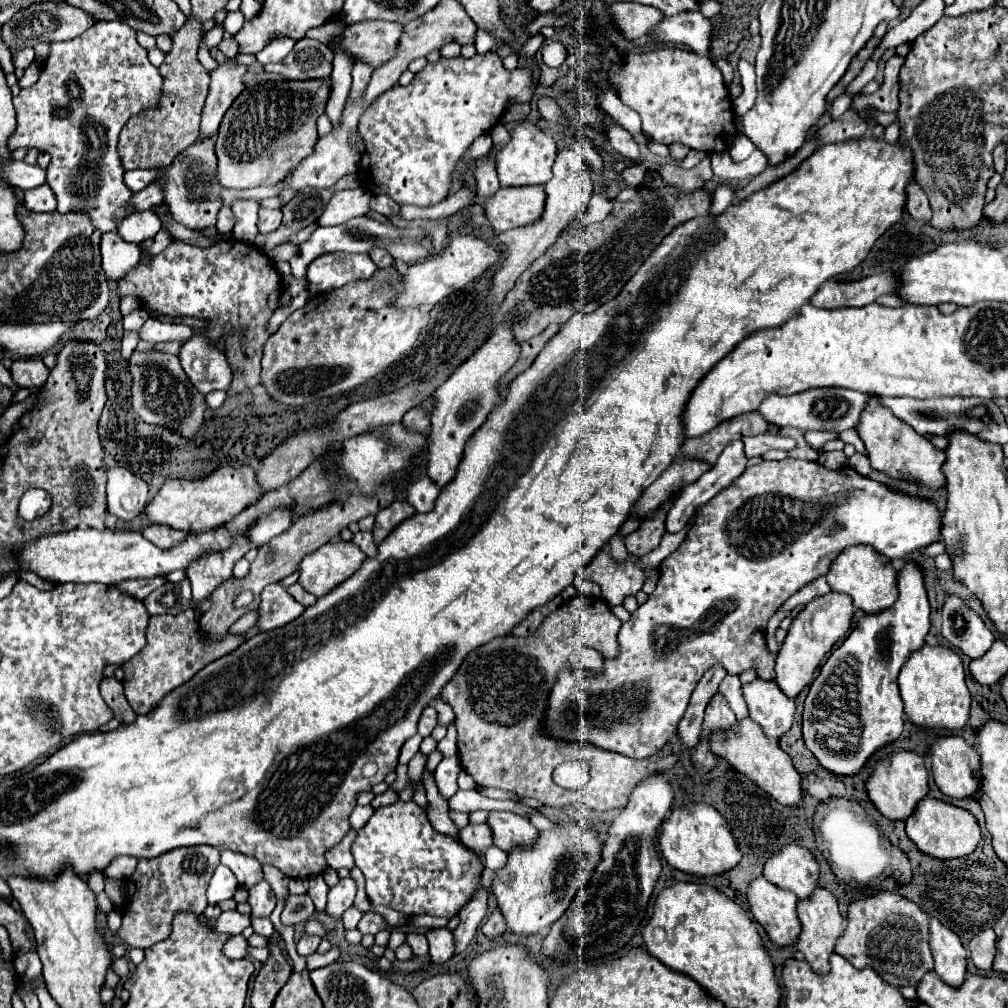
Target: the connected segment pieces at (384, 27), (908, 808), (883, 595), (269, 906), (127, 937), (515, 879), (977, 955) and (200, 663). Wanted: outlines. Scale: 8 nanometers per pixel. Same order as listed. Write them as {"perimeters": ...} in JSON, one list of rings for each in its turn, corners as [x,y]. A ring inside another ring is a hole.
{"perimeters":[[[[368,20],[356,26],[348,26],[342,34],[342,40],[330,48],[346,48],[354,60],[366,60],[372,66],[380,66],[388,58],[392,58],[400,34],[402,24]]],[[[896,750],[892,758],[878,758],[866,780],[866,792],[874,806],[890,820],[906,820],[916,804],[928,794],[928,770],[924,758],[912,750]]],[[[868,544],[850,546],[846,548],[830,566],[830,572],[826,574],[828,584],[834,592],[846,592],[852,596],[854,606],[860,608],[866,614],[874,614],[880,610],[886,610],[896,602],[898,590],[896,590],[896,570],[892,568],[890,558],[884,558],[880,552],[872,550]]],[[[264,880],[264,882],[260,882],[260,886],[252,886],[252,890],[248,890],[248,892],[250,892],[248,904],[252,908],[250,916],[252,918],[268,918],[276,906],[276,898],[274,898],[274,892],[270,890],[268,882]]],[[[190,846],[170,850],[168,854],[150,860],[138,860],[136,872],[128,878],[128,908],[122,914],[122,926],[116,936],[132,948],[150,948],[168,938],[176,910],[192,910],[202,914],[208,906],[206,888],[218,864],[220,852],[212,846]]],[[[556,822],[550,830],[540,830],[534,846],[514,846],[504,868],[496,870],[492,892],[498,900],[506,924],[516,934],[546,936],[550,926],[568,910],[576,894],[592,880],[602,858],[602,840],[592,822]],[[558,870],[564,870],[564,884],[556,886]]],[[[984,928],[980,934],[976,934],[970,940],[970,956],[978,968],[982,968],[982,970],[992,968],[992,962],[996,956],[996,932],[994,932],[994,928]]],[[[188,608],[176,616],[172,614],[162,614],[162,616],[152,616],[152,622],[148,626],[148,646],[140,650],[140,654],[132,656],[124,664],[124,694],[134,708],[136,714],[148,714],[154,710],[160,700],[172,692],[174,688],[186,684],[198,670],[202,670],[206,664],[230,654],[244,642],[242,636],[232,636],[226,634],[224,640],[216,644],[204,644],[200,632],[198,632],[198,622],[194,618],[194,610]]]]}

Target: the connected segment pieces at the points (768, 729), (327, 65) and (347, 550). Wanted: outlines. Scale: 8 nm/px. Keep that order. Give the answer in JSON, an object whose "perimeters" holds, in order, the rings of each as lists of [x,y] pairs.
{"perimeters":[[[[756,678],[742,686],[750,718],[762,726],[764,734],[778,740],[792,726],[794,700],[778,690],[774,680]]],[[[302,38],[294,44],[292,52],[276,64],[266,64],[266,72],[276,72],[288,80],[312,80],[328,78],[332,72],[332,50],[318,40]]],[[[328,542],[304,556],[298,582],[320,598],[350,578],[362,566],[364,558],[366,554],[354,542]]]]}

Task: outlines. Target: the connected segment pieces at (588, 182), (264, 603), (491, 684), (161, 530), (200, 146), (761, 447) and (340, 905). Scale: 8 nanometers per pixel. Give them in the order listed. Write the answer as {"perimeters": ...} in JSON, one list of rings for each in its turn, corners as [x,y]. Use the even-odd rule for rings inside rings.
{"perimeters":[[[[560,150],[558,156],[556,156],[556,162],[552,166],[552,180],[546,182],[546,206],[544,206],[544,212],[542,216],[532,222],[532,224],[526,224],[522,228],[514,228],[514,230],[508,230],[504,234],[498,236],[500,244],[506,246],[506,254],[504,254],[504,262],[502,262],[502,268],[496,272],[494,280],[492,280],[492,292],[490,292],[490,298],[488,298],[488,306],[486,306],[486,312],[494,306],[498,306],[498,302],[504,298],[506,290],[514,286],[514,282],[518,280],[520,272],[524,272],[536,258],[540,258],[548,246],[552,246],[552,242],[556,242],[560,230],[564,230],[568,226],[568,222],[586,210],[588,206],[588,200],[592,196],[592,172],[582,156],[580,150]]],[[[276,582],[264,588],[262,600],[256,610],[258,610],[256,628],[260,628],[262,632],[262,630],[274,630],[292,622],[304,612],[304,606],[296,602],[280,582]]],[[[574,596],[548,616],[532,638],[494,638],[466,656],[460,670],[446,684],[440,696],[456,712],[458,756],[462,768],[478,786],[492,786],[518,796],[530,796],[546,806],[560,808],[566,806],[572,796],[572,792],[560,788],[562,782],[573,779],[573,771],[590,770],[590,782],[578,790],[578,802],[588,804],[592,810],[612,810],[628,804],[632,786],[648,776],[646,760],[612,754],[588,746],[588,742],[556,742],[540,732],[548,692],[556,674],[568,668],[570,646],[592,646],[602,656],[612,658],[618,654],[616,634],[620,626],[622,620],[614,616],[604,600]]],[[[148,524],[142,528],[142,536],[148,538],[152,544],[166,550],[168,546],[176,546],[176,542],[180,542],[180,538],[184,538],[184,532],[164,526],[164,524]]],[[[198,138],[184,152],[180,152],[170,166],[156,168],[154,184],[160,186],[164,194],[164,204],[168,204],[176,222],[186,228],[206,228],[216,224],[216,214],[222,208],[222,186],[218,182],[218,158],[214,150],[214,138]]],[[[758,434],[758,436],[746,436],[744,438],[744,448],[746,448],[746,458],[754,458],[754,456],[762,456],[764,452],[772,450],[772,448],[780,448],[780,450],[790,450],[796,446],[796,440],[792,438],[782,438],[776,434]]],[[[350,876],[348,878],[342,878],[334,888],[330,888],[328,892],[328,906],[326,906],[326,912],[332,914],[332,916],[342,916],[342,912],[346,908],[352,906],[354,902],[354,896],[356,896],[356,880],[352,880]]]]}

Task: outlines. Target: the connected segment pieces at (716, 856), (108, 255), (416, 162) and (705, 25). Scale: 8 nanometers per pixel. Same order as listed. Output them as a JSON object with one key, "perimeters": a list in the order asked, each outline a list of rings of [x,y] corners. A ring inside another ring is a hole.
{"perimeters":[[[[688,802],[684,806],[672,808],[668,818],[664,818],[660,824],[658,844],[664,860],[672,868],[698,876],[712,876],[726,872],[734,868],[742,858],[742,852],[738,850],[738,844],[732,832],[728,830],[726,820],[718,814],[714,806],[704,802]]],[[[116,230],[102,234],[100,252],[102,252],[102,270],[110,280],[120,280],[140,260],[140,246],[124,242]]],[[[496,52],[476,54],[472,58],[440,58],[438,62],[428,62],[424,70],[416,72],[408,86],[394,86],[386,90],[372,108],[360,118],[358,132],[366,140],[366,152],[360,160],[362,186],[372,194],[390,196],[396,204],[412,206],[436,206],[442,202],[452,188],[452,174],[460,158],[472,146],[472,142],[488,134],[512,104],[530,102],[536,94],[534,74],[530,68],[506,70],[502,58]]],[[[678,14],[676,18],[664,18],[660,28],[652,30],[662,42],[686,44],[700,56],[710,56],[714,24],[704,14]]]]}

